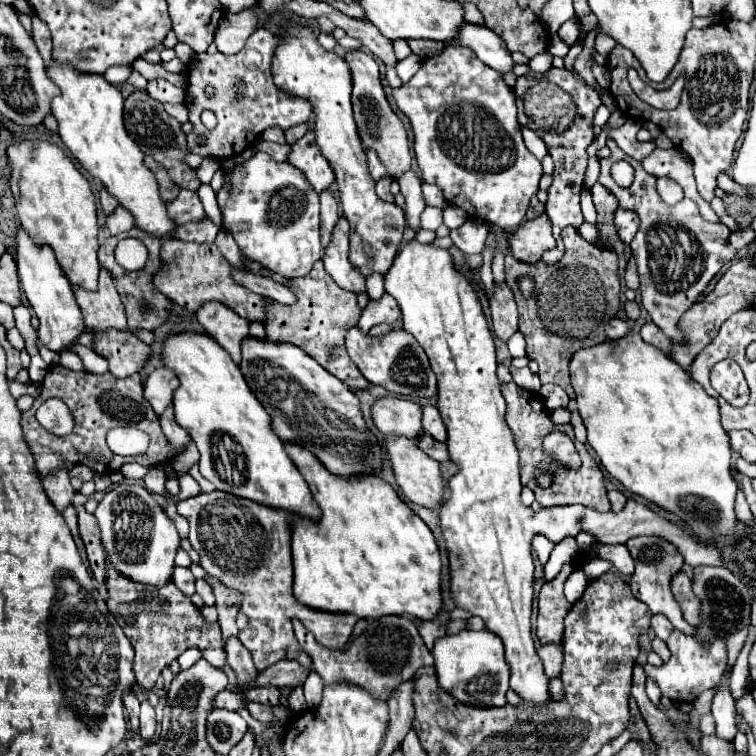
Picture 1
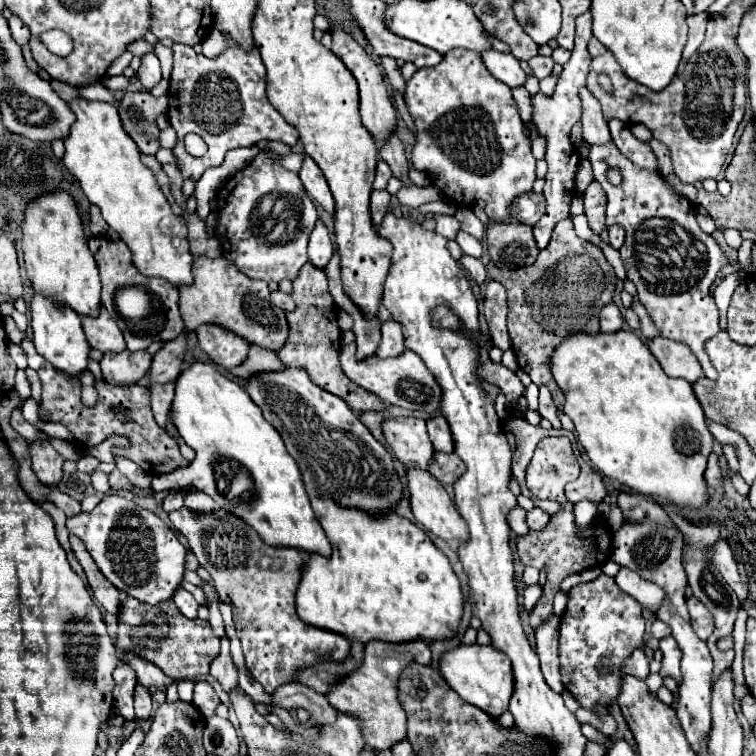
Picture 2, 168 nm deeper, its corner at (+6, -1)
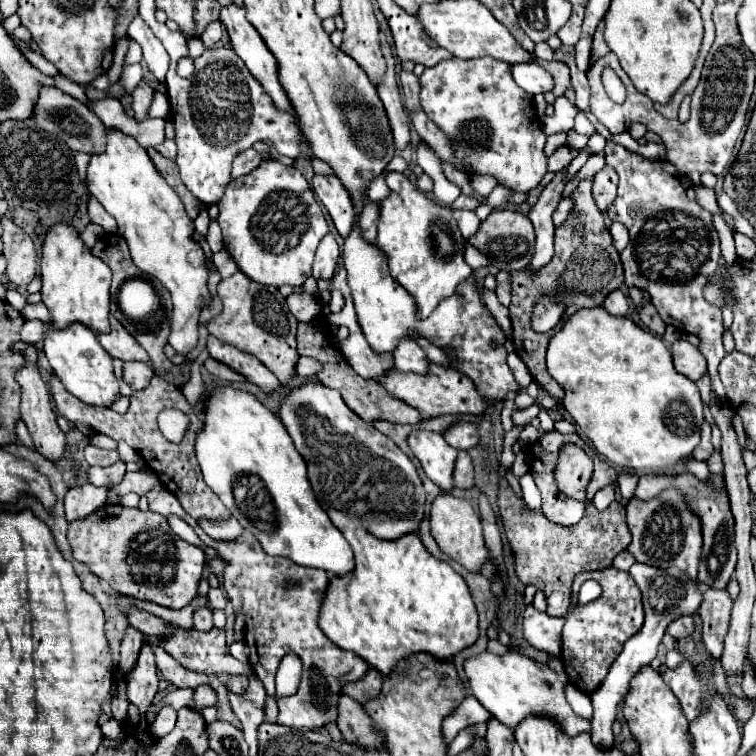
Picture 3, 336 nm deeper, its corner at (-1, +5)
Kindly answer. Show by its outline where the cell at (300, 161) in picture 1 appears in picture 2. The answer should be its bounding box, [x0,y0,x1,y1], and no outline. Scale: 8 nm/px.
[300,155,334,215]

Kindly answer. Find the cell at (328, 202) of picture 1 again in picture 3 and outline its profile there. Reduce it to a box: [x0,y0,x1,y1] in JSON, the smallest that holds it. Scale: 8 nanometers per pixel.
[313,233,339,279]

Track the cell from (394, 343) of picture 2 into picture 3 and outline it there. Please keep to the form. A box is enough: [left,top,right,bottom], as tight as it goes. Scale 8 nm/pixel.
[393,337,427,373]

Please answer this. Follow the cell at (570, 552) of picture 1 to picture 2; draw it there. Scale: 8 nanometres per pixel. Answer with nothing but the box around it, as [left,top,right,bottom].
[522,585,542,613]

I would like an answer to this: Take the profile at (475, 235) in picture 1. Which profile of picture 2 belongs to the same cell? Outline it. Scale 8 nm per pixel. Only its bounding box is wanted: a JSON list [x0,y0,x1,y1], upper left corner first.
[460,255,486,285]

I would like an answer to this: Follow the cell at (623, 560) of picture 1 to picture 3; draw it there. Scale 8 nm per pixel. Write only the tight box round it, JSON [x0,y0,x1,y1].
[590,563,703,749]

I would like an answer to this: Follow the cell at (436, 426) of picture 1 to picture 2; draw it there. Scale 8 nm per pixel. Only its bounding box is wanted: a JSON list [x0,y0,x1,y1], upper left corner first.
[428,415,452,453]

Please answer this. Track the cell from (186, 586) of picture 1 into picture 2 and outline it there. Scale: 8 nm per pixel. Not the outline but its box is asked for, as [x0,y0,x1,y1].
[174,587,198,619]

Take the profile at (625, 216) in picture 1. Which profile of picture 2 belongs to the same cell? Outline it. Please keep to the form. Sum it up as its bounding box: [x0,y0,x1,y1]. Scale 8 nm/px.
[608,225,624,249]

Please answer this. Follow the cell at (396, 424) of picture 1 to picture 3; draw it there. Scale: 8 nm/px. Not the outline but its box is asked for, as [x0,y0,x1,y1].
[407,429,457,491]

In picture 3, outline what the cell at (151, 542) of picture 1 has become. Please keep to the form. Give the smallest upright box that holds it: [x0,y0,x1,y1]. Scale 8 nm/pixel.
[67,507,205,609]

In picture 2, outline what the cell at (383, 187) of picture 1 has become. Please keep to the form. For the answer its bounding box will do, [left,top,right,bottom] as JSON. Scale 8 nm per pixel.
[370,191,390,229]

